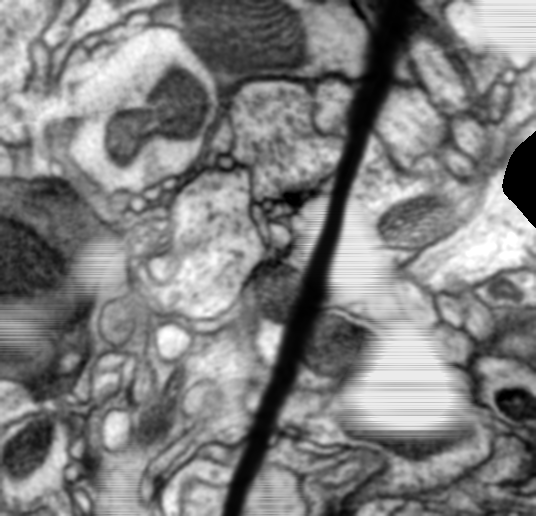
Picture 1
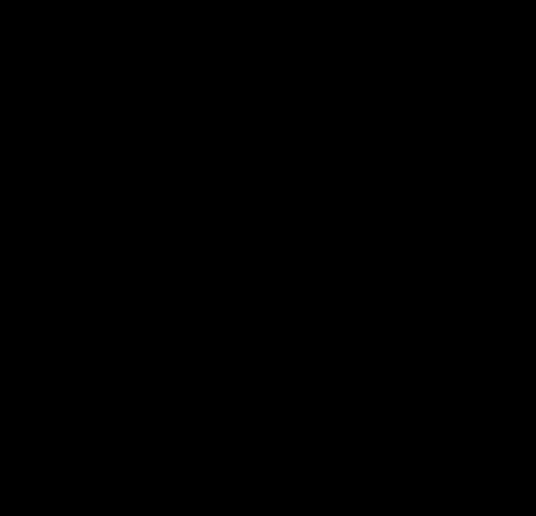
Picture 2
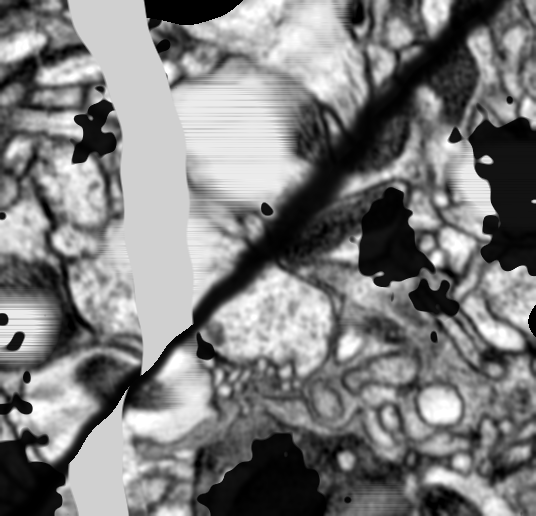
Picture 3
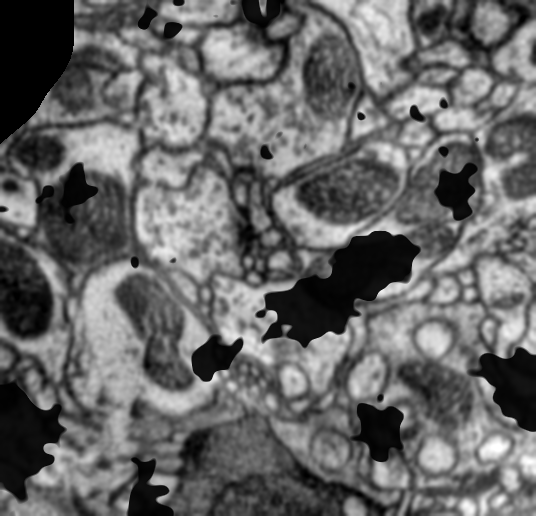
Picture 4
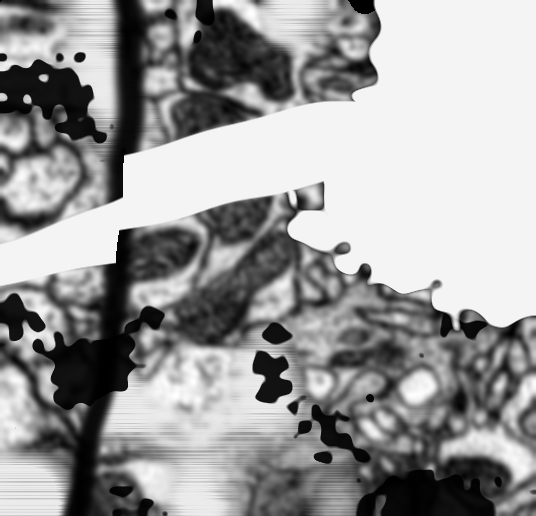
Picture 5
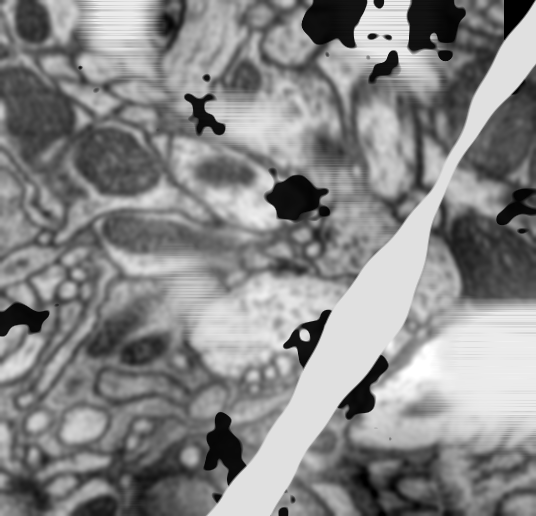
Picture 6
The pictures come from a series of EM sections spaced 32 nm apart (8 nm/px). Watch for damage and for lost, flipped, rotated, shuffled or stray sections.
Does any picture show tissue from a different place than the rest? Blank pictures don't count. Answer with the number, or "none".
none

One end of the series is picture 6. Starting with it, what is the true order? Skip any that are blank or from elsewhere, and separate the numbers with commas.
6, 3, 5, 1, 4

